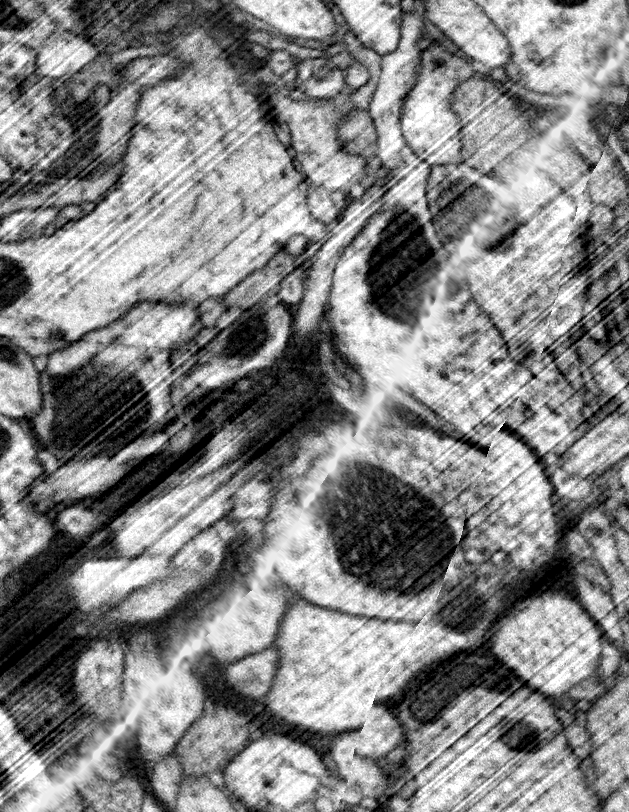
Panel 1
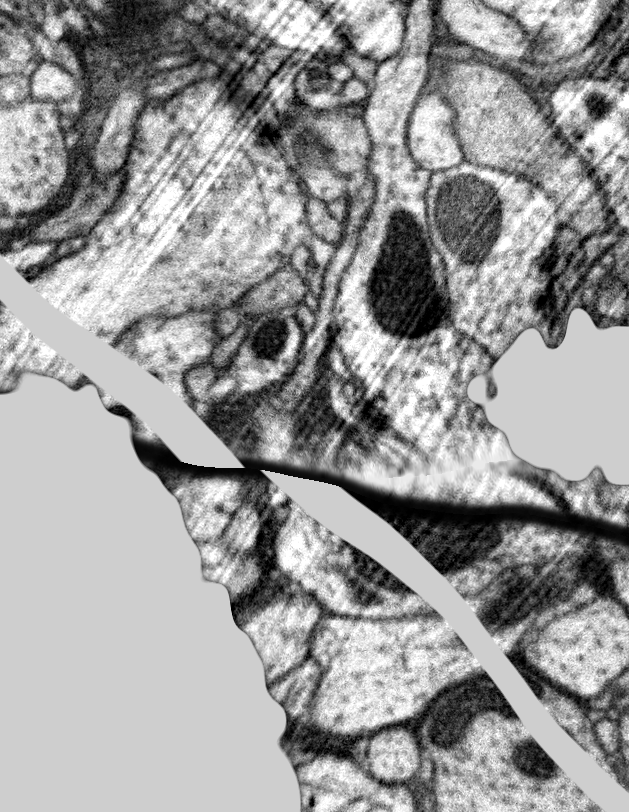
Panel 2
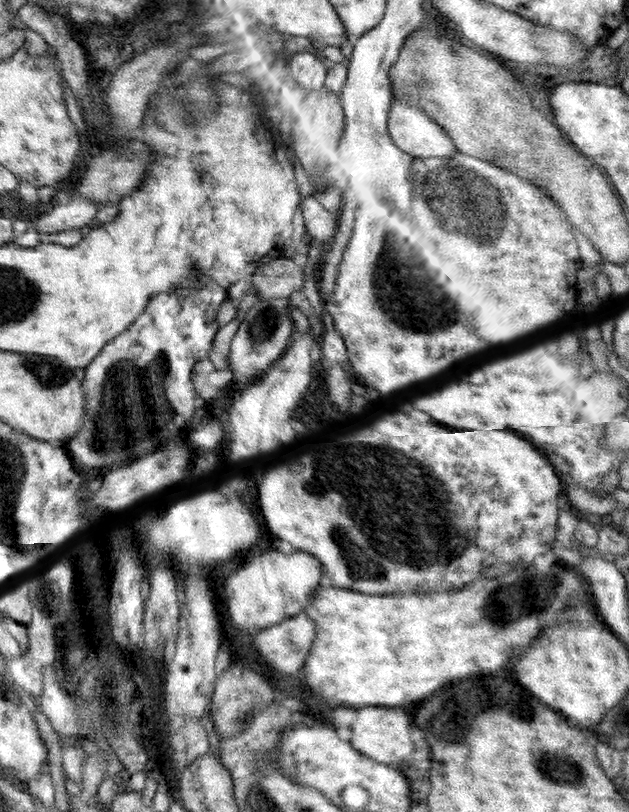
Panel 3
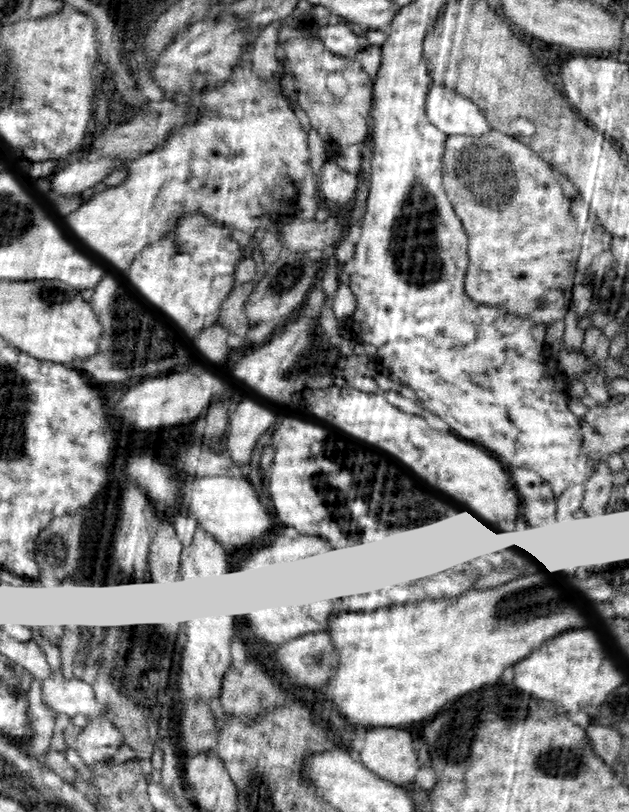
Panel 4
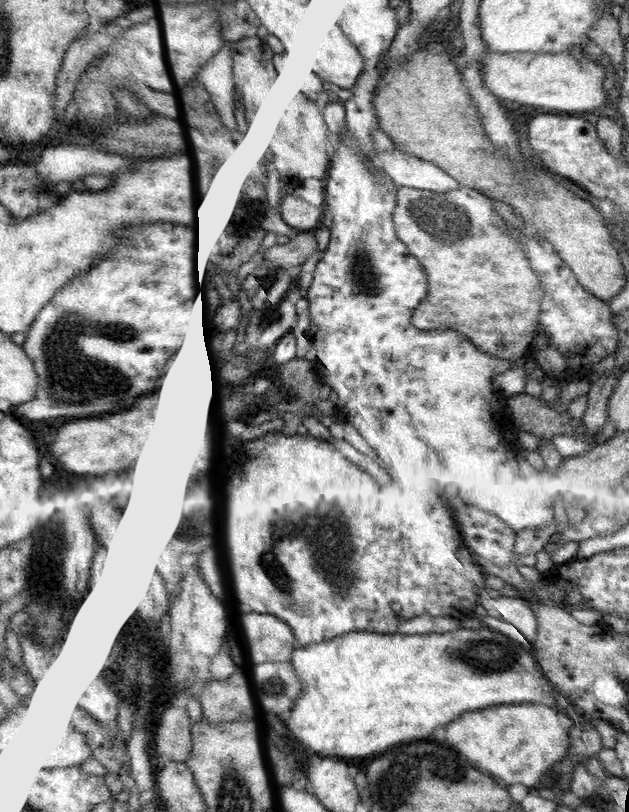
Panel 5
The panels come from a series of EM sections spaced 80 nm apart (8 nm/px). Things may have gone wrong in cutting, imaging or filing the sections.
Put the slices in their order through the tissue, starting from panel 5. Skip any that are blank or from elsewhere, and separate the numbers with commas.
5, 4, 3, 2, 1

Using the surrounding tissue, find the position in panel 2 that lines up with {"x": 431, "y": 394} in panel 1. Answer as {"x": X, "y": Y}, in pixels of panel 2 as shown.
{"x": 425, "y": 431}

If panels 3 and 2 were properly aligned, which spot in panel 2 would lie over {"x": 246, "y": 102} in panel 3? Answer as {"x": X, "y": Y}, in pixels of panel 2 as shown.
{"x": 229, "y": 104}

